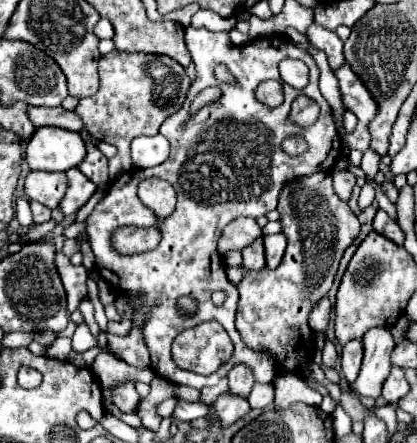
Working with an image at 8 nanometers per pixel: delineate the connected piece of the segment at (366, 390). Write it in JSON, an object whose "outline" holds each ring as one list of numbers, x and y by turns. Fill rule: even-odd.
{"outline":[[374,327,366,331,362,341,364,341,364,363,356,383,352,383,350,387,360,395,376,399,380,397,382,383,386,381,392,369,390,353,396,343,390,335,390,329,386,327]]}

